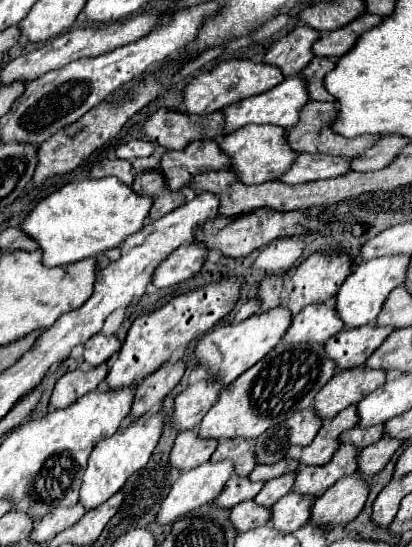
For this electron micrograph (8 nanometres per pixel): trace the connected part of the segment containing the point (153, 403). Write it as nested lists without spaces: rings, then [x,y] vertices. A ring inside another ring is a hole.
[[[184,360],[166,362],[156,372],[152,372],[148,378],[144,378],[136,388],[136,398],[134,398],[128,420],[132,422],[136,418],[140,418],[142,414],[160,406],[160,402],[166,398],[166,394],[180,382],[184,370],[186,370]]]

